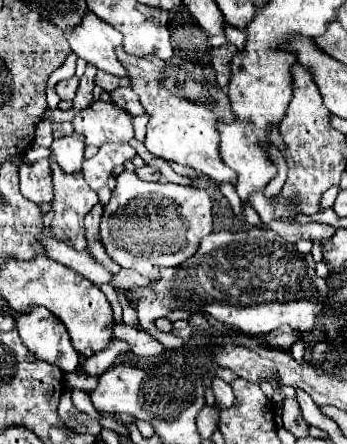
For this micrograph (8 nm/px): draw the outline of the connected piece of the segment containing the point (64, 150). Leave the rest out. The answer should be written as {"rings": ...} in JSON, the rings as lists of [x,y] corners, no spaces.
{"rings":[[[74,132],[70,136],[58,138],[52,142],[50,150],[54,154],[54,160],[66,174],[78,172],[82,168],[82,160],[84,160],[84,136]]]}

